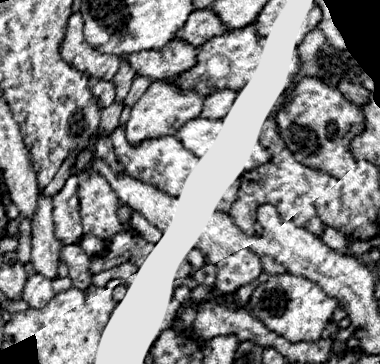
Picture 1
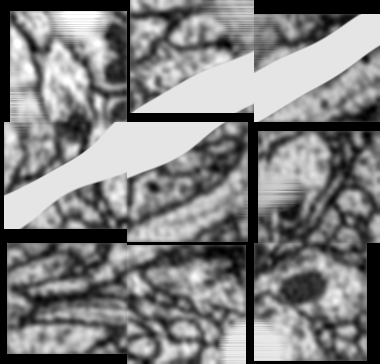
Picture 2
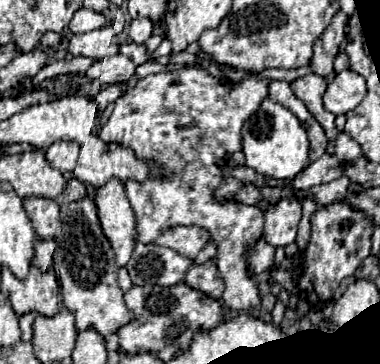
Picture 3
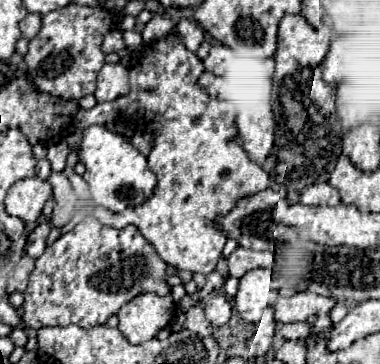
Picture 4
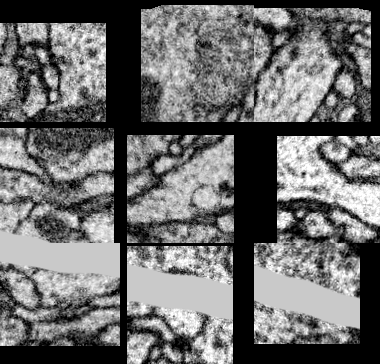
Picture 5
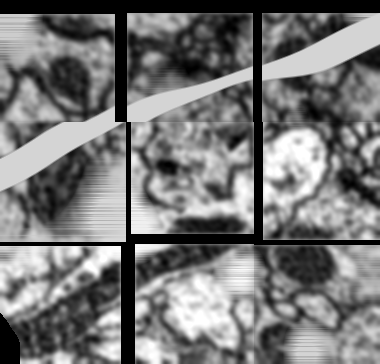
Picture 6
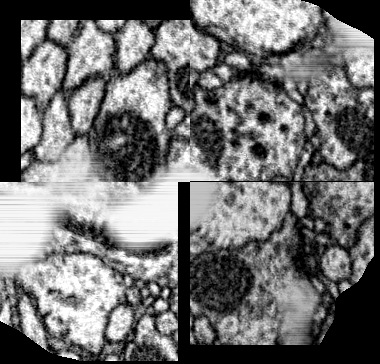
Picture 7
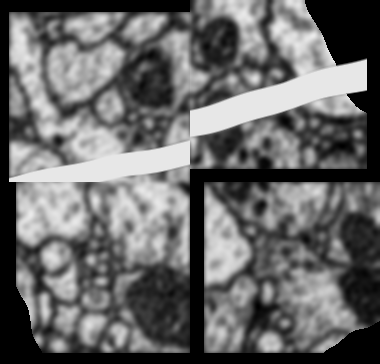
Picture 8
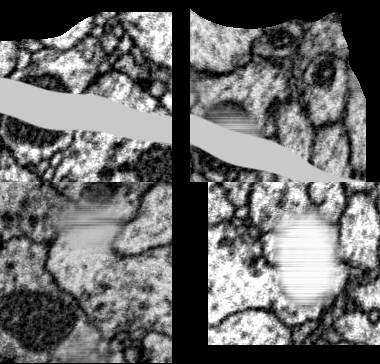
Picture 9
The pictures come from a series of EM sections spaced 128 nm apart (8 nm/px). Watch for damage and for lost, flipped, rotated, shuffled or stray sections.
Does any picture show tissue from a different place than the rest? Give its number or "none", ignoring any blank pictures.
5

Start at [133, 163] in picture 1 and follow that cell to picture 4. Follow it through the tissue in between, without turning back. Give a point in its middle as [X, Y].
[201, 172]

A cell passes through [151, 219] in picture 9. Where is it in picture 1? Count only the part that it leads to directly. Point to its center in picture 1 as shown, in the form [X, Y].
[161, 109]

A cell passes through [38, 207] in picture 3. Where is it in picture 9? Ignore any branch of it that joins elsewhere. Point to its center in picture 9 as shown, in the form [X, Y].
[359, 228]

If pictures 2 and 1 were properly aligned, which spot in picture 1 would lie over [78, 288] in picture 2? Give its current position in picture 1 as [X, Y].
[56, 125]

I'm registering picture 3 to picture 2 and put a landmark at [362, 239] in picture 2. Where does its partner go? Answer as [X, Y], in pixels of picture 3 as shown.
[334, 60]

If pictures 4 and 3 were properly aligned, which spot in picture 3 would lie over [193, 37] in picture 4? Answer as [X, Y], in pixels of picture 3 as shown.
[208, 283]

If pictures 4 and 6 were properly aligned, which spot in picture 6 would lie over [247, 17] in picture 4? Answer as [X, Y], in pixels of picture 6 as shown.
[70, 51]

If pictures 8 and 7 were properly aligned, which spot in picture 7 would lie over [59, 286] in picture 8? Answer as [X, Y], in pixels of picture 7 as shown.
[130, 342]

